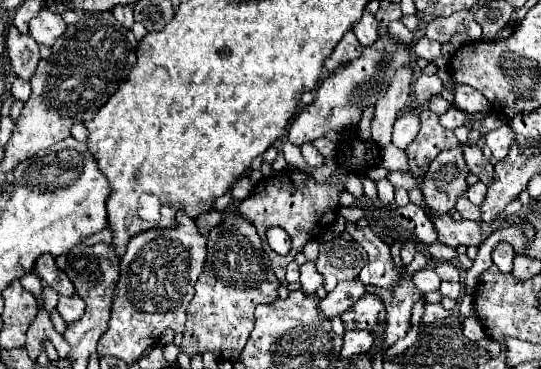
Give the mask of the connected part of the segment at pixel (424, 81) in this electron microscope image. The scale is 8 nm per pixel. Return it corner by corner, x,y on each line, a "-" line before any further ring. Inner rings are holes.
422,74
414,84
416,100
430,100
432,96
442,92
442,80
438,76
426,76

